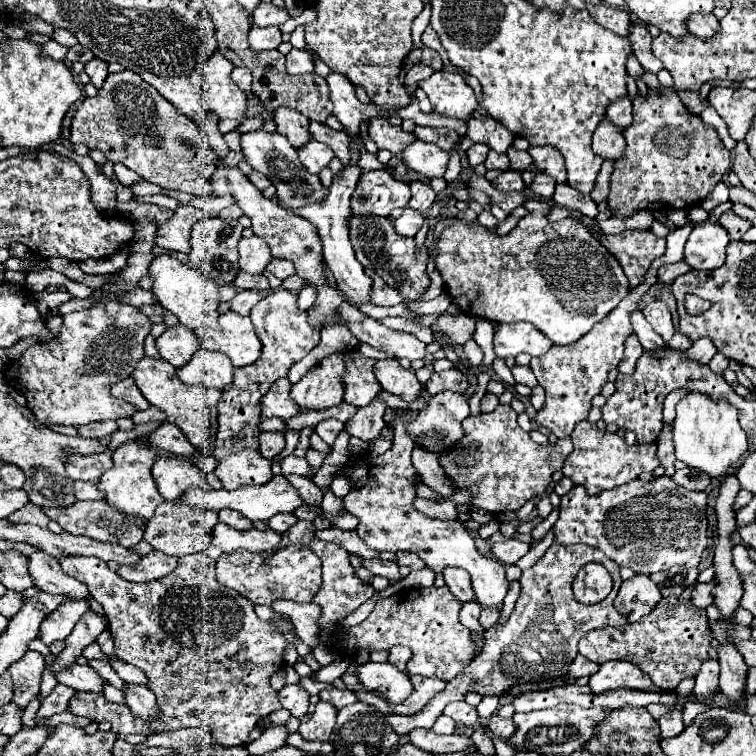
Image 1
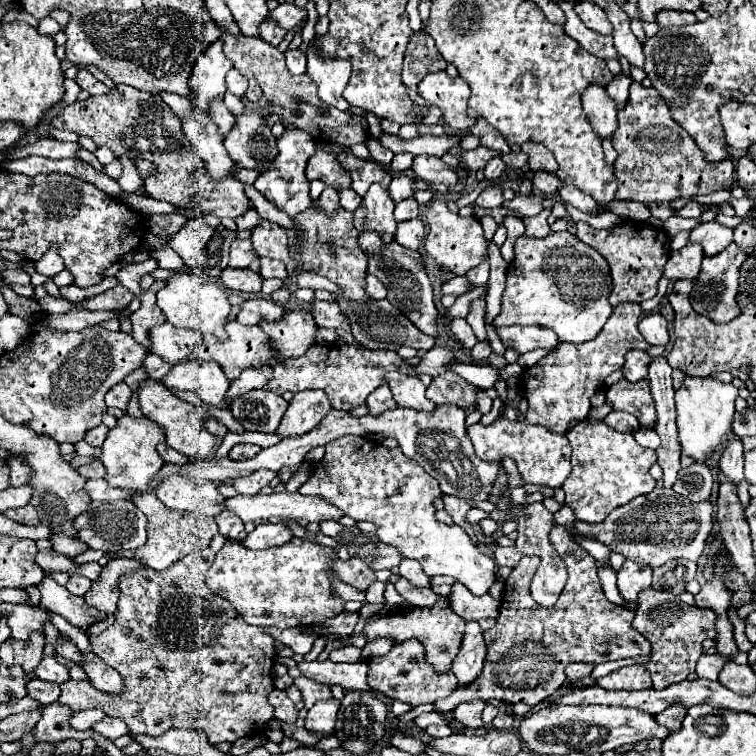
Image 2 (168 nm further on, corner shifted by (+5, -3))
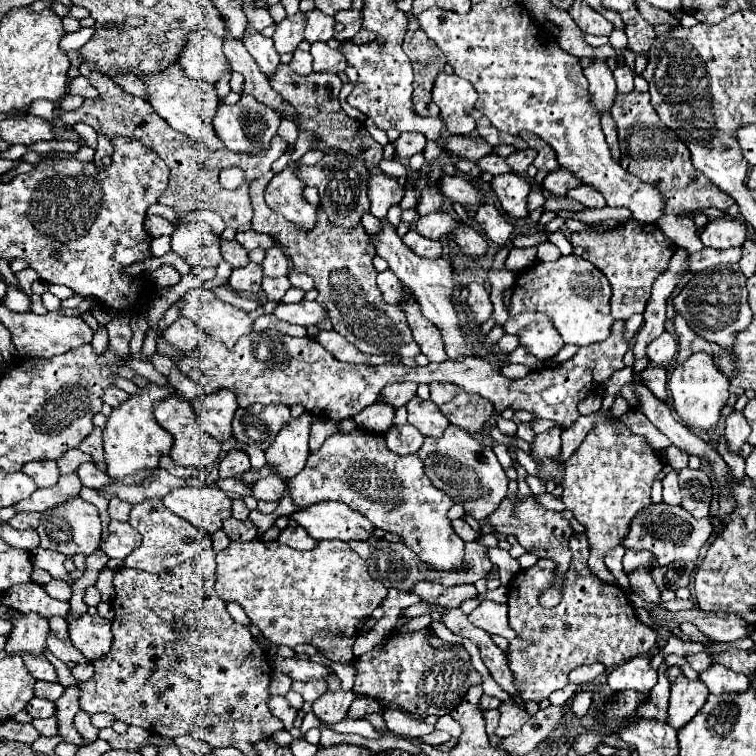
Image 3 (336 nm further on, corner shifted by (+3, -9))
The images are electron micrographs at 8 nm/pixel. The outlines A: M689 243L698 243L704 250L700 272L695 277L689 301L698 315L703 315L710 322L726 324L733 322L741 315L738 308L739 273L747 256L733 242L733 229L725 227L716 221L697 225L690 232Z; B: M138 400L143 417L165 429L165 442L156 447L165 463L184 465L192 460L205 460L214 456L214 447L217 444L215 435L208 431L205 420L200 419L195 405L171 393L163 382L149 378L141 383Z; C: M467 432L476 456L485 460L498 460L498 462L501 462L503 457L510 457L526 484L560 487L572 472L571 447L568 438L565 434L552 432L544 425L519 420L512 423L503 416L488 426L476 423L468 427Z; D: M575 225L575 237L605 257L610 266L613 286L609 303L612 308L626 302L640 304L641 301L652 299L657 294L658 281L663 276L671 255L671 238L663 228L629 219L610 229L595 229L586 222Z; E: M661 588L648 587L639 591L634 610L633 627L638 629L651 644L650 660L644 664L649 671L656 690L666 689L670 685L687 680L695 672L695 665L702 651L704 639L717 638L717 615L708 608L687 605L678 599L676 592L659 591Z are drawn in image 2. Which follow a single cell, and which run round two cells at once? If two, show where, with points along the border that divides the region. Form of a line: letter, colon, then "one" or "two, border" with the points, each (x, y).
A: two, border (733, 242), (717, 254), (705, 256)
B: two, border (164, 442), (184, 454), (190, 460)
C: one
D: one
E: one

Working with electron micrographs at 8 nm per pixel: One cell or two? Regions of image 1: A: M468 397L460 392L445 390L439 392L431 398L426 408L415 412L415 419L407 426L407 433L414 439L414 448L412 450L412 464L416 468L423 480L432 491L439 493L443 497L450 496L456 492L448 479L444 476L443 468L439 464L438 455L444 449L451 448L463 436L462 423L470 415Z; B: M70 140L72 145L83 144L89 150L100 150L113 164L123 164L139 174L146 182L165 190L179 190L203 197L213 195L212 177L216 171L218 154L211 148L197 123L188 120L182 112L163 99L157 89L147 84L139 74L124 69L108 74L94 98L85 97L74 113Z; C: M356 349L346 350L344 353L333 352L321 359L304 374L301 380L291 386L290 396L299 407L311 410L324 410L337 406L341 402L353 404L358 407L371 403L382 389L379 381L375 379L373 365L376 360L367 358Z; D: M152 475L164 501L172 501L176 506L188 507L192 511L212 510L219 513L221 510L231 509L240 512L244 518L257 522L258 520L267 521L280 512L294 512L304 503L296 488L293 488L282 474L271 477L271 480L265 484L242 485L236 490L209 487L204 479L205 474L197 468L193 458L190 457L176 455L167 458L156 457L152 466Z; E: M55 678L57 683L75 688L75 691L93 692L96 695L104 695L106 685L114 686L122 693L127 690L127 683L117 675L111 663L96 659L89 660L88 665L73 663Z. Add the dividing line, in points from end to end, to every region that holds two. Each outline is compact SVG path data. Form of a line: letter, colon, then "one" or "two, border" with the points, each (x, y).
A: two, border (415, 443), (420, 443), (437, 455)
B: one
C: two, border (344, 353), (343, 358), (346, 371), (341, 378), (344, 384), (344, 400)
D: two, border (206, 486), (191, 486), (185, 489), (174, 501)
E: two, border (88, 665), (99, 674), (108, 684)

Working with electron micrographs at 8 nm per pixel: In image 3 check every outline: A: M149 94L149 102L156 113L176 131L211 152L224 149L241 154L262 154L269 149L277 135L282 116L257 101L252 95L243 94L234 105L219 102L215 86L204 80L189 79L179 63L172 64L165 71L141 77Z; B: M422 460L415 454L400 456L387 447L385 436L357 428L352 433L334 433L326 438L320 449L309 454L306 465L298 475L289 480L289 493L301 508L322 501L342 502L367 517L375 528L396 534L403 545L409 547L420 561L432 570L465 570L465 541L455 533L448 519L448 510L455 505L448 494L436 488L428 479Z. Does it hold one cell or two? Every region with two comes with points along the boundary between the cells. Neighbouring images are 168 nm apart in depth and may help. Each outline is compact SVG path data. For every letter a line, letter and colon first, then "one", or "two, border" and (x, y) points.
A: two, border (220, 103), (211, 122), (215, 134), (225, 148)
B: one

